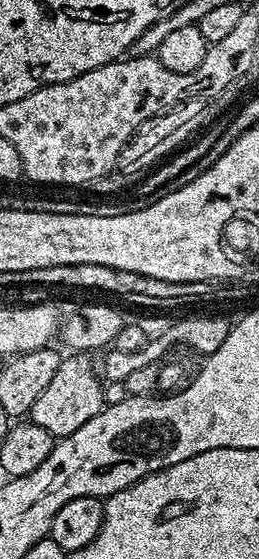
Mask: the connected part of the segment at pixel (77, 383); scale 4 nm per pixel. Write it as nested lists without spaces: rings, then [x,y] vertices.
[[[70,354],[70,357],[67,355],[63,359],[52,382],[48,382],[48,387],[40,394],[40,398],[36,398],[36,406],[32,406],[28,414],[29,423],[44,426],[48,434],[61,438],[80,430],[80,426],[84,426],[88,418],[102,411],[104,384],[96,371],[95,362],[93,364],[90,359],[86,354]]]

